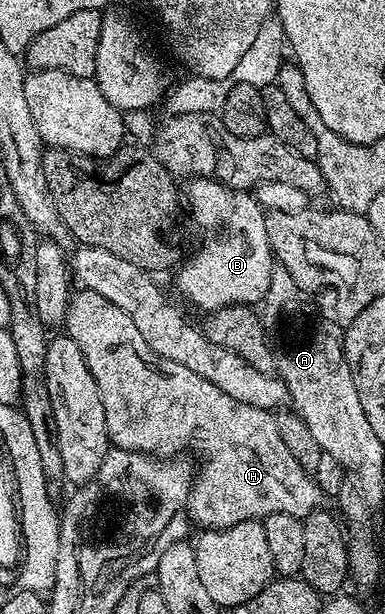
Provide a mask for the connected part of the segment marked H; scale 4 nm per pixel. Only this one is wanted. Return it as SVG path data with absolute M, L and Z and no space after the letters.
M77 289L70 294L69 308L66 311L63 327L67 334L73 338L75 345L79 345L79 349L83 349L83 361L87 361L87 369L91 369L91 377L95 377L95 385L99 385L99 397L103 397L103 413L107 413L109 442L114 448L122 451L139 451L142 455L154 457L181 457L187 453L184 451L190 451L191 454L198 455L202 459L201 468L199 466L196 468L187 504L190 520L196 526L198 523L198 528L222 531L231 525L239 525L243 521L251 521L252 519L264 521L271 513L287 513L291 517L304 521L312 511L318 510L322 506L323 496L319 485L314 481L307 468L299 465L299 461L295 461L295 457L291 457L286 443L283 442L283 437L279 437L277 416L272 410L255 408L243 404L242 401L235 401L234 398L223 393L223 389L219 389L218 386L204 380L203 377L199 377L199 374L193 373L186 366L161 359L152 351L151 346L143 341L142 334L135 329L135 321L131 321L131 317L127 317L127 313L123 313L123 309L119 309L119 305L111 305L111 301L107 301L107 297L99 297L99 293L94 291Z

